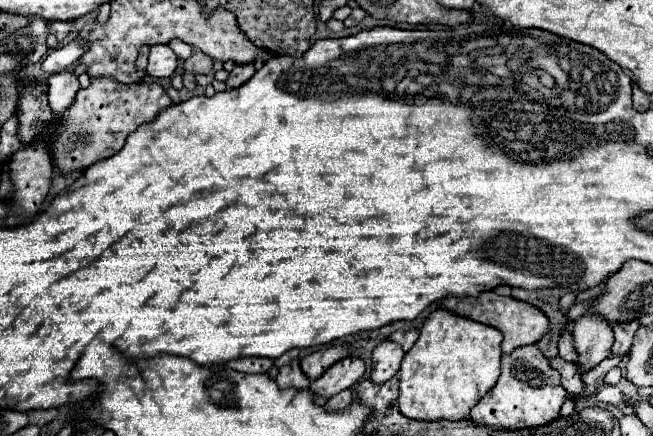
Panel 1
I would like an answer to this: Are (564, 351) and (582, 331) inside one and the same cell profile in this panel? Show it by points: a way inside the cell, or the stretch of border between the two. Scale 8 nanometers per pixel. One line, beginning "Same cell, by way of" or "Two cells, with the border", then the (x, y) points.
Two cells, with the border (570, 326), (572, 329), (572, 343), (574, 344), (575, 350), (578, 354), (576, 363)

